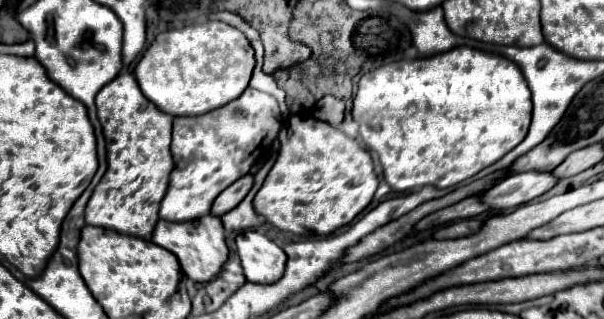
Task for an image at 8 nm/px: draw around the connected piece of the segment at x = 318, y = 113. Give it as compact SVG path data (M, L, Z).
M327 95L327 97L323 97L323 99L317 103L313 115L315 115L317 119L327 121L327 123L331 123L331 125L337 127L337 125L343 121L343 115L345 115L345 103L343 103L341 99L333 97L333 95Z

